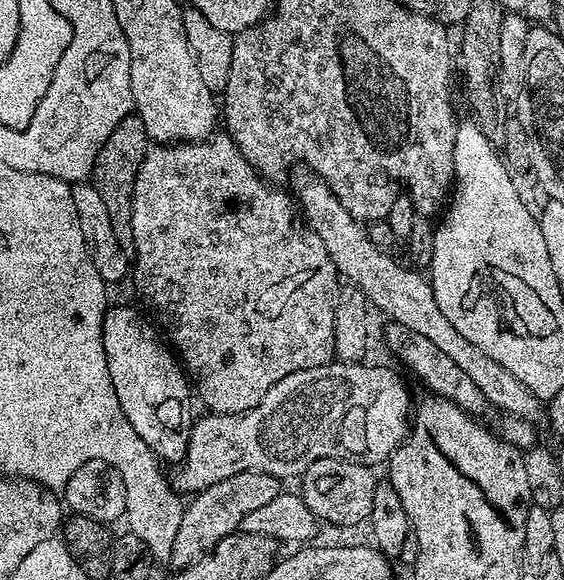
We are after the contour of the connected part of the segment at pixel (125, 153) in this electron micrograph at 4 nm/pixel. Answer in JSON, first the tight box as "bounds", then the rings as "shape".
{"bounds":[91,112,151,256],"shape":[[[134,112],[126,114],[123,120],[117,122],[117,127],[111,130],[102,141],[99,152],[93,156],[93,169],[91,171],[91,181],[95,192],[99,192],[103,204],[107,207],[107,213],[111,220],[111,229],[115,231],[115,240],[119,240],[119,248],[129,256],[133,254],[133,229],[131,228],[131,212],[133,211],[133,189],[135,180],[139,176],[139,164],[143,164],[143,156],[151,145],[147,130],[143,120]]]}

